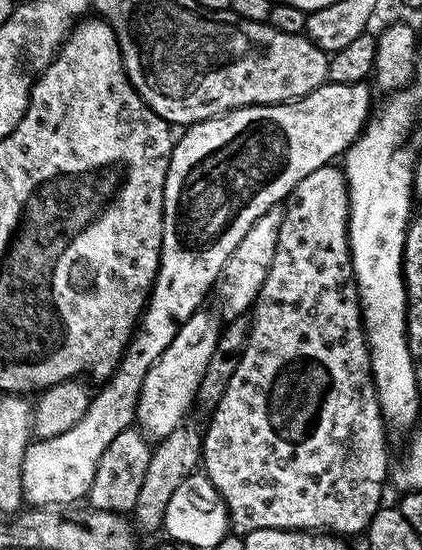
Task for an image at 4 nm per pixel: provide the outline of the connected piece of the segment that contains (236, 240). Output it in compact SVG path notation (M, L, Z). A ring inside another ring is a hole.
M328 82L325 85L319 86L317 90L311 90L305 98L298 98L291 102L277 102L271 106L239 106L237 110L229 110L227 114L218 114L215 118L207 118L201 122L192 123L191 126L181 133L184 134L181 138L179 135L175 139L172 148L172 159L168 165L166 184L164 185L164 227L162 228L160 267L156 273L156 279L152 281L152 288L148 295L148 305L145 306L144 313L140 315L140 321L133 333L132 341L125 348L124 355L120 358L120 363L116 366L112 377L101 385L104 387L97 394L95 391L94 397L89 401L86 408L86 416L82 416L82 420L78 420L78 424L74 424L74 428L68 429L67 432L62 432L62 436L42 438L29 442L26 452L22 456L21 470L21 487L24 489L25 503L32 506L58 506L64 508L69 504L75 503L72 502L75 498L83 499L87 495L90 484L94 480L94 472L98 470L98 460L102 460L102 452L106 452L107 446L110 445L110 440L114 440L114 436L118 436L118 432L127 430L133 425L136 416L136 405L142 392L142 384L146 380L146 372L150 372L150 368L156 363L158 356L162 356L162 352L166 352L170 340L174 340L174 336L180 330L180 324L205 305L204 297L207 294L209 297L210 291L216 285L216 279L219 278L222 268L226 264L226 260L230 260L231 253L241 243L246 232L250 231L250 226L263 213L266 213L271 206L281 205L287 199L289 192L298 184L298 180L302 180L302 176L310 176L310 172L314 172L314 168L322 168L329 165L333 160L339 159L344 151L355 142L356 137L360 135L374 106L372 94L366 87L367 85L364 82L359 82L353 86Z

